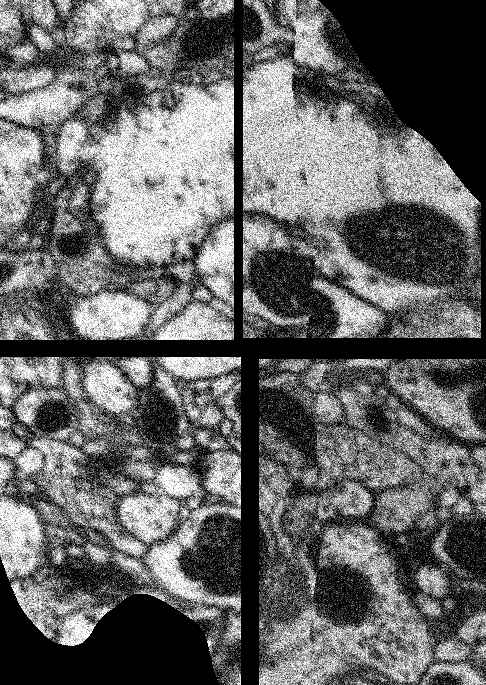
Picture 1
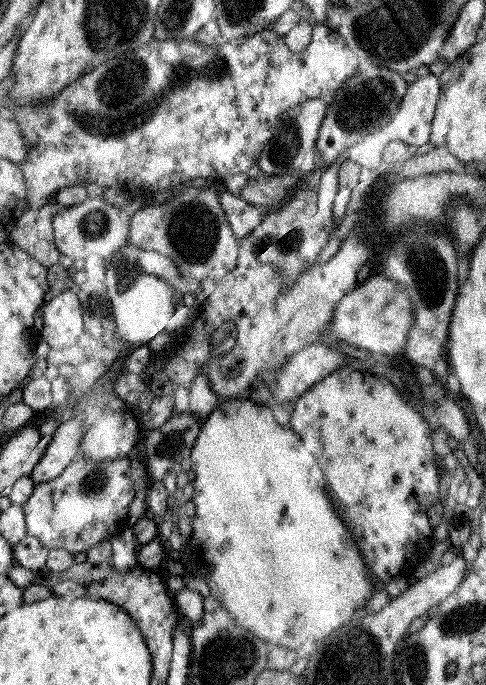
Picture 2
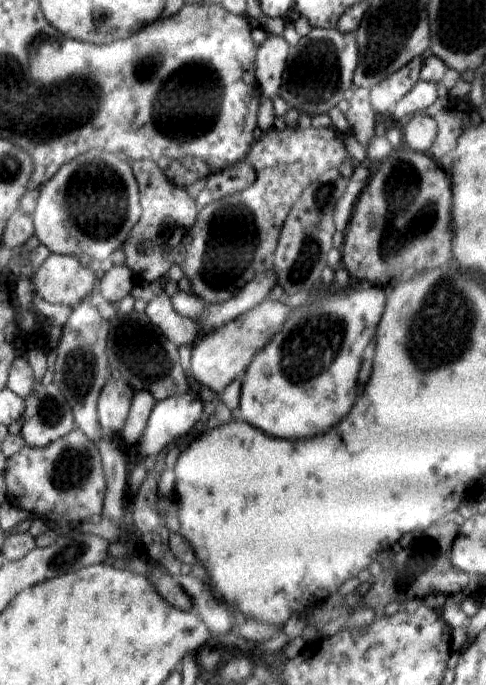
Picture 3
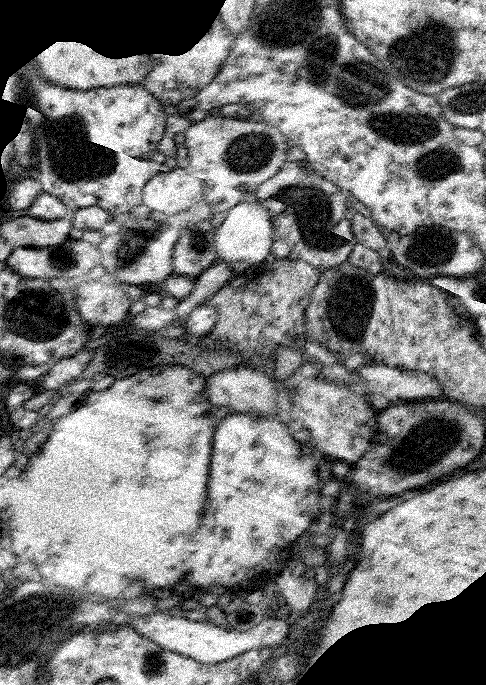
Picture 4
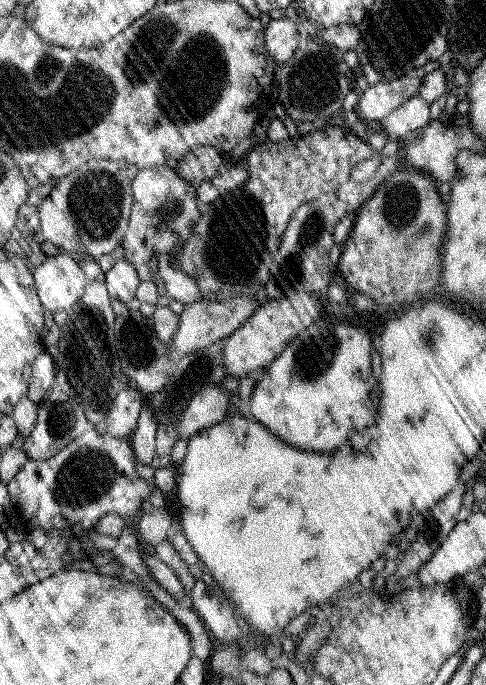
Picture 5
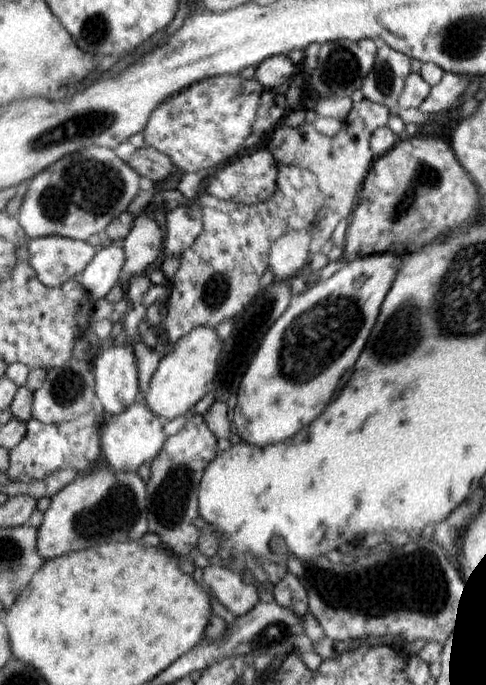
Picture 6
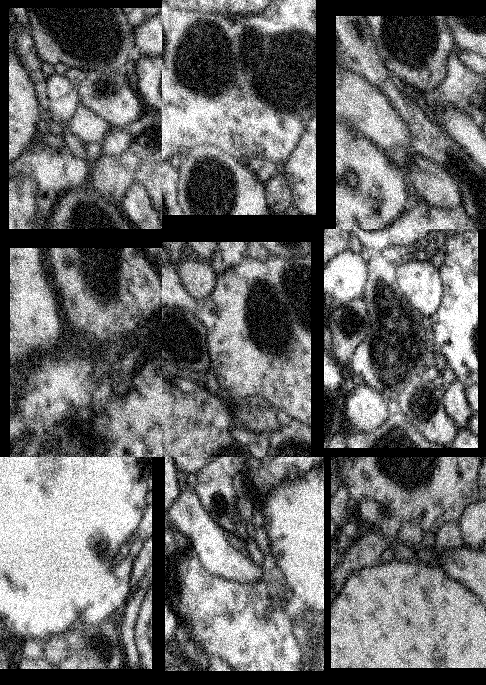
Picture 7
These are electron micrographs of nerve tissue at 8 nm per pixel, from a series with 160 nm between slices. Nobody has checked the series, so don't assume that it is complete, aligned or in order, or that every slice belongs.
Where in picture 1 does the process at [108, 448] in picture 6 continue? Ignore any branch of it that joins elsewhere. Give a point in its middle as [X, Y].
[107, 315]

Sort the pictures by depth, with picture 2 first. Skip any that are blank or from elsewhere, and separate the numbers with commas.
2, 4, 7, 5, 3, 1, 6

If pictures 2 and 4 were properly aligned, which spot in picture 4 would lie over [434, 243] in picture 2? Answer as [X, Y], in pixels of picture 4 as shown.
[454, 451]

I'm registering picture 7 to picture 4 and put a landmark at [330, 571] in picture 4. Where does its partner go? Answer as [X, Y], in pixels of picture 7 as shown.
[37, 439]

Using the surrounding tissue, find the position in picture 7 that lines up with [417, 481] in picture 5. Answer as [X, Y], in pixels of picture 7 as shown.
[243, 466]

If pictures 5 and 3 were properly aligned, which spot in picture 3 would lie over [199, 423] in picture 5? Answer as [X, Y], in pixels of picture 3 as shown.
[197, 425]

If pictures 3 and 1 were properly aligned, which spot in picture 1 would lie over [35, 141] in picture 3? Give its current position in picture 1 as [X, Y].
[214, 635]

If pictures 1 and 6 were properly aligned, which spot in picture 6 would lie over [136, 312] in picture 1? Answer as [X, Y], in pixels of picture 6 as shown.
[171, 429]

